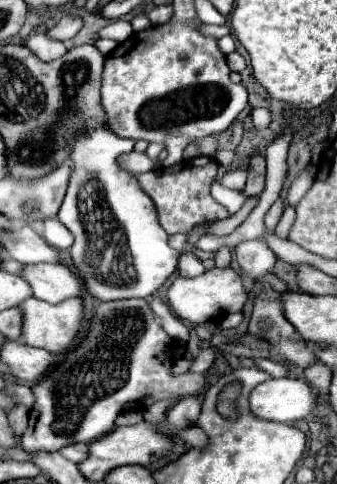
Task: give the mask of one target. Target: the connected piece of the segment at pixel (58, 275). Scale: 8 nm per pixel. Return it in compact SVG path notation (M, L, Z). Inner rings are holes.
M25 265L23 277L33 287L33 295L47 303L61 303L85 293L81 277L65 265Z

